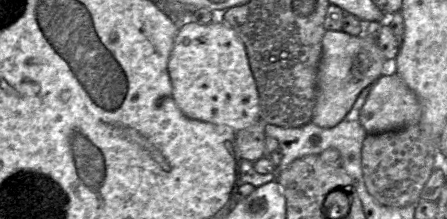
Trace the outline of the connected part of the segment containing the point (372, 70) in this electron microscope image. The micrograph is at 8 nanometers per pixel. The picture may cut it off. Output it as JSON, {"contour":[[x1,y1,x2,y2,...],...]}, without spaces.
{"contour":[[326,30,317,73,317,101,311,123,322,128,339,124,349,113,361,91,383,76,382,69,386,60,375,36,360,37,342,30]]}

